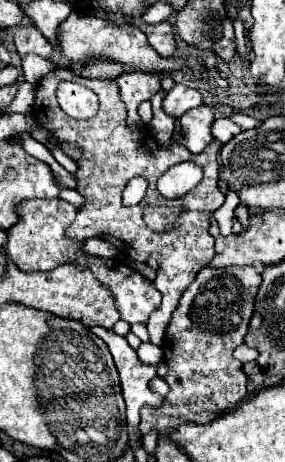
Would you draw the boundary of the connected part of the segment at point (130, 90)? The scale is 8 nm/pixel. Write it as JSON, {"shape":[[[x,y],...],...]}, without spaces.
{"shape":[[[131,71],[117,77],[117,85],[121,87],[121,97],[129,111],[127,125],[143,127],[141,119],[137,119],[137,107],[143,101],[151,99],[161,89],[161,75],[149,75],[145,71]]]}

